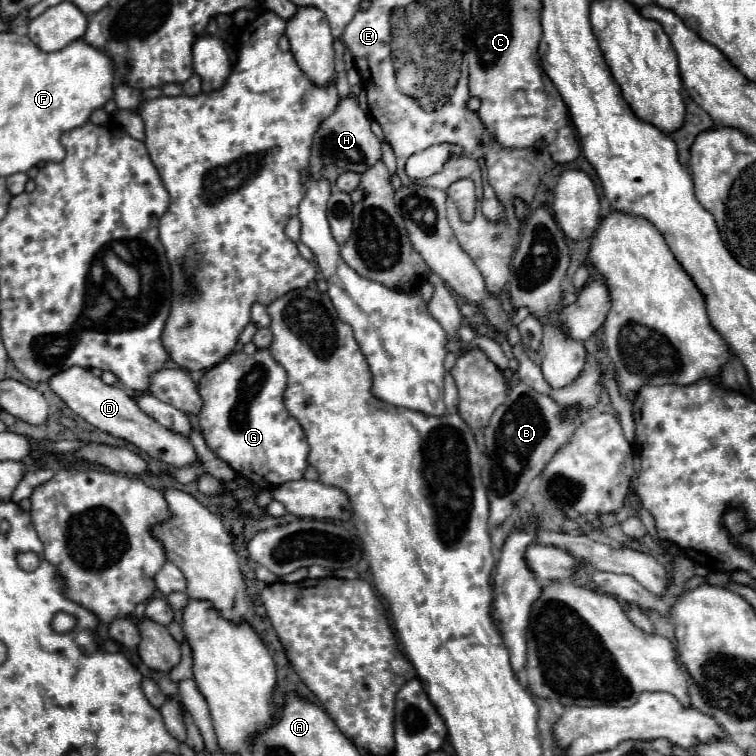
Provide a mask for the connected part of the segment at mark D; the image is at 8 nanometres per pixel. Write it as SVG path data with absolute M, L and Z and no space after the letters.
M73 366L65 372L59 372L49 380L49 386L73 412L77 412L89 424L93 424L95 428L99 428L111 436L131 442L133 446L137 446L151 458L161 460L161 462L175 466L175 468L199 464L199 456L187 436L177 434L177 432L161 426L153 418L149 418L145 412L141 412L141 408L135 404L135 400L131 396L127 396L119 386L103 384L101 378L93 376L87 368Z

